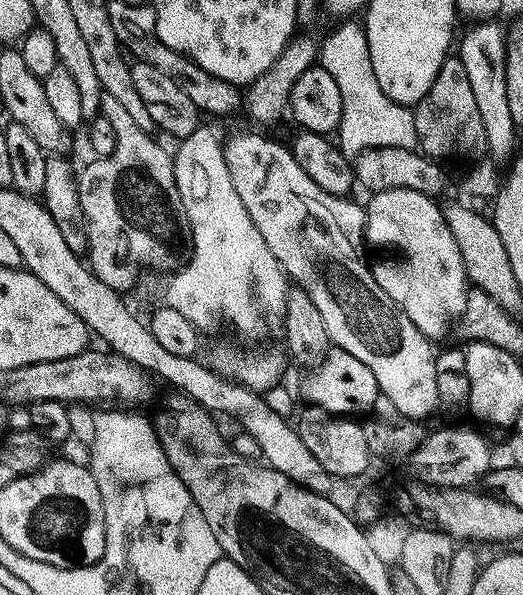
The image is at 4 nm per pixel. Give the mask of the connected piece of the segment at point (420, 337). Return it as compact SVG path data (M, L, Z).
M236 134L232 139L229 137L225 141L224 155L226 156L226 168L230 168L230 181L234 183L234 189L238 191L242 204L246 204L246 212L250 212L250 220L254 220L254 228L258 228L258 232L262 232L262 240L266 240L266 248L270 248L270 252L274 252L274 256L284 267L284 273L299 289L304 290L310 296L310 300L314 300L314 308L318 308L318 313L326 324L329 343L335 349L350 352L350 356L355 356L357 360L362 360L362 364L366 364L366 368L370 368L370 372L374 372L375 389L380 390L379 393L382 397L390 400L390 404L394 404L394 408L398 408L398 412L402 412L402 416L425 420L424 418L430 417L432 413L437 413L440 404L438 400L438 383L436 373L434 373L437 351L432 350L433 343L430 339L422 332L418 332L418 328L412 323L410 316L406 316L406 312L402 312L397 308L394 300L390 300L390 296L386 296L386 292L382 292L382 288L378 288L378 284L372 275L369 259L364 259L364 246L366 247L366 235L364 233L365 207L361 203L359 206L358 203L351 202L353 200L351 197L331 194L322 188L318 188L318 184L314 184L314 180L310 180L310 176L306 176L302 164L298 164L298 160L292 155L291 149L285 143L283 146L282 143L275 142L272 138L263 138L260 134Z

